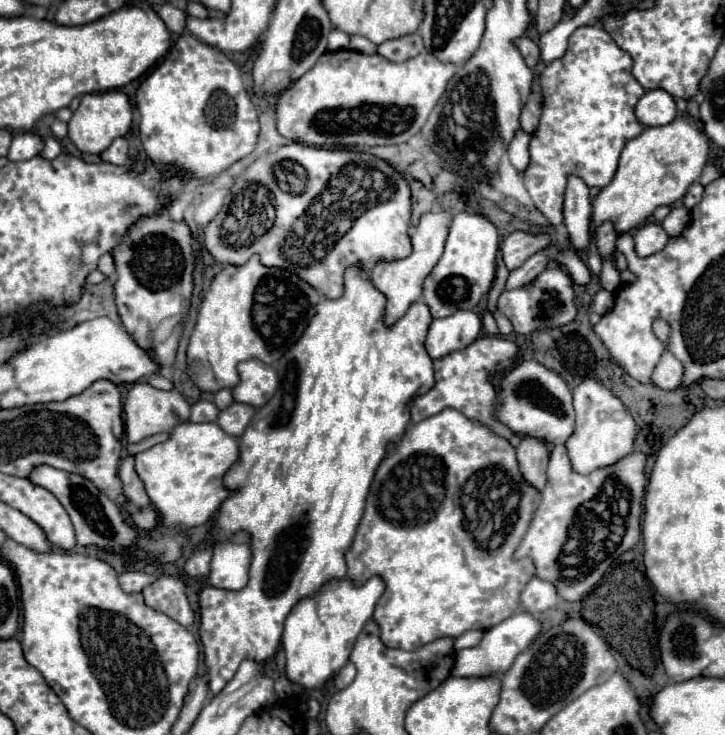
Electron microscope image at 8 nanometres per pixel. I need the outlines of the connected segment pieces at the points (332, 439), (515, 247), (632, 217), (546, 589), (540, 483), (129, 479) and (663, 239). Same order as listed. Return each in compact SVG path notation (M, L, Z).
M361 264L349 266L345 270L343 276L343 286L345 292L341 298L331 300L331 298L323 298L317 306L315 306L315 316L311 318L309 326L305 328L303 336L279 358L277 362L277 376L279 376L279 388L273 394L273 398L255 412L251 424L247 426L245 434L239 438L241 444L241 456L239 462L225 474L223 482L227 488L233 488L235 494L231 498L227 498L221 504L219 516L215 520L215 540L223 542L229 540L235 532L239 530L247 530L251 534L251 548L253 548L253 560L251 560L251 570L249 570L249 584L239 590L239 592L231 592L231 590L219 590L213 586L205 586L199 594L199 604L201 604L201 626L199 626L199 634L201 634L201 642L203 642L203 650L205 650L205 664L209 668L209 688L211 692L219 692L219 688L223 688L223 684L227 684L227 680L231 680L231 676L235 676L239 664L243 662L243 658L251 656L253 660L263 660L263 664L277 652L277 646L281 642L281 634L283 634L283 622L287 618L287 614L291 612L291 608L309 594L315 594L327 580L331 578L343 578L347 574L347 564L345 564L345 552L351 548L353 544L353 536L357 530L357 524L363 516L363 508L365 508L365 498L371 486L371 480L375 476L375 468L381 464L383 456L387 454L387 444L389 442L399 442L409 420L411 420L411 402L415 400L415 396L419 394L419 388L429 388L433 382L433 360L425 350L425 336L429 330L429 324L433 320L429 306L423 300L417 300L409 306L409 310L405 312L405 316L401 316L395 324L387 326L385 324L385 294L379 292L373 282L365 276L365 270Z
M511 232L505 242L503 242L503 260L507 264L509 270L519 268L531 254L543 250L549 246L549 232L539 232L539 234L531 234L531 232Z
M677 116L673 122L669 122L665 126L645 128L637 138L633 138L625 144L621 158L619 158L619 168L617 168L613 180L609 182L609 186L601 188L597 198L593 198L593 222L595 222L595 226L599 226L605 220L613 220L619 234L631 232L641 222L645 222L657 206L663 206L663 204L671 206L671 204L679 202L683 198L685 190L693 182L699 180L707 160L709 160L709 138L703 132L699 120L695 120L693 116Z
M537 576L521 592L521 604L531 614L541 614L541 612L549 610L551 606L557 604L557 600L559 600L557 588L551 582L541 580Z
M523 436L519 448L517 448L519 466L523 472L523 478L529 484L535 484L535 488L543 488L547 482L547 462L549 462L549 448L547 442L535 436Z
M127 454L127 456L123 458L119 476L121 476L121 482L123 482L125 496L131 500L131 504L135 504L135 506L139 506L139 508L149 506L149 496L147 496L147 492L145 492L145 486L143 486L143 482L139 480L139 476L137 476L137 472L135 472L135 456Z
M649 222L641 226L633 238L635 238L635 250L639 256L651 256L655 252L661 252L669 240L663 226L657 222Z

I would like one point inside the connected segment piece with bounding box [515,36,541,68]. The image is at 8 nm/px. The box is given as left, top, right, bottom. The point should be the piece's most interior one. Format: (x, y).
(530, 51)

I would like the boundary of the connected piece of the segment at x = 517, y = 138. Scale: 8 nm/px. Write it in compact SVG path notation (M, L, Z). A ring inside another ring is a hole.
M517 130L509 148L507 148L507 156L511 160L511 164L517 168L517 172L525 172L527 164L529 164L529 156L527 156L527 144L529 144L529 134Z

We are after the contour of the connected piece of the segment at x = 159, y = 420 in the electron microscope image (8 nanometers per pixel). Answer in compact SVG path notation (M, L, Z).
M137 382L125 400L125 432L129 442L139 442L147 436L159 434L159 432L171 432L175 428L175 424L179 422L187 422L189 414L191 414L191 406L185 400L185 396L179 390L157 390L153 386L149 386L147 382Z

